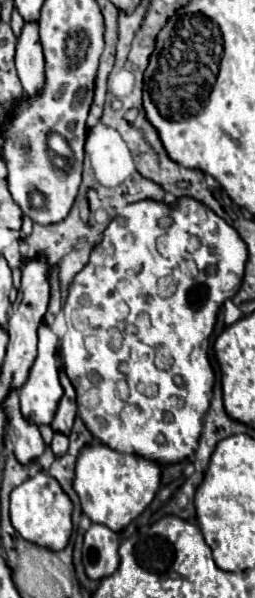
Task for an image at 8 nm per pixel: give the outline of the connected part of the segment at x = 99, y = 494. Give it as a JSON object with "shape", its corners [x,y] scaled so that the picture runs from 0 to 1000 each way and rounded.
{"shape":[[[380,734],[310,754],[286,818],[310,828],[325,858],[349,861],[365,875],[404,875],[443,888],[490,885],[529,865],[561,858],[561,851],[576,851],[624,814],[631,778],[600,774],[600,768],[553,768],[553,761],[443,754]]]}

